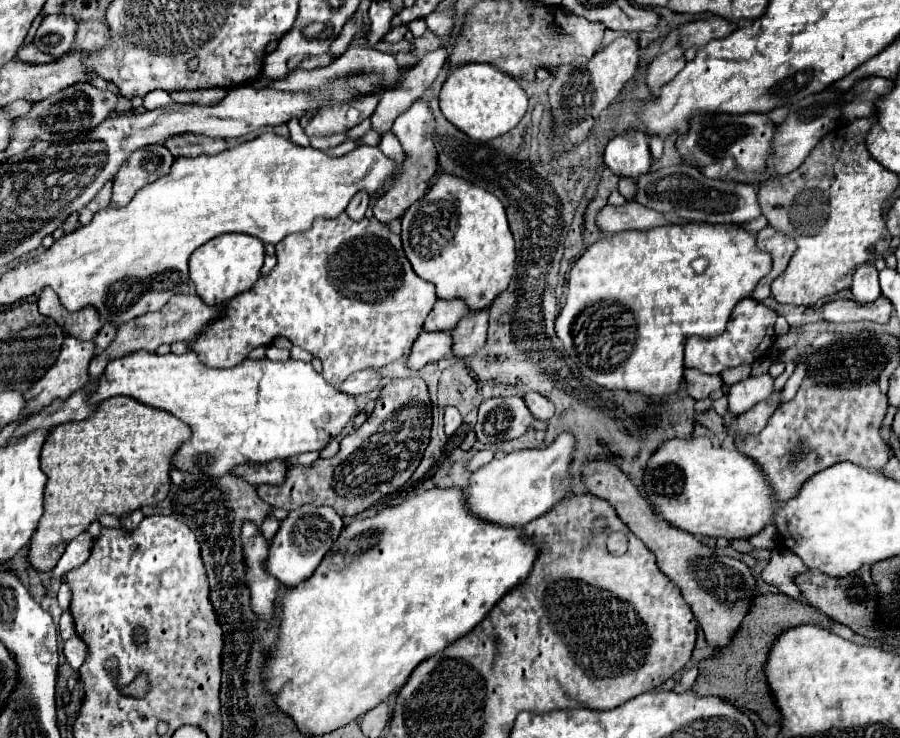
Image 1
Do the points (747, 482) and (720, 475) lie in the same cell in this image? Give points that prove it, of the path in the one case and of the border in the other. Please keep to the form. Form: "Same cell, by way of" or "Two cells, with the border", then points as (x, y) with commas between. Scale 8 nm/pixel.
Same cell, by way of (734, 481)

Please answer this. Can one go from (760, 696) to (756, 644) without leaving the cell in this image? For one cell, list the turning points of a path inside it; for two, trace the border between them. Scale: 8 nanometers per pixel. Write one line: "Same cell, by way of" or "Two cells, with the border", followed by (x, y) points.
Same cell, by way of (754, 670)

